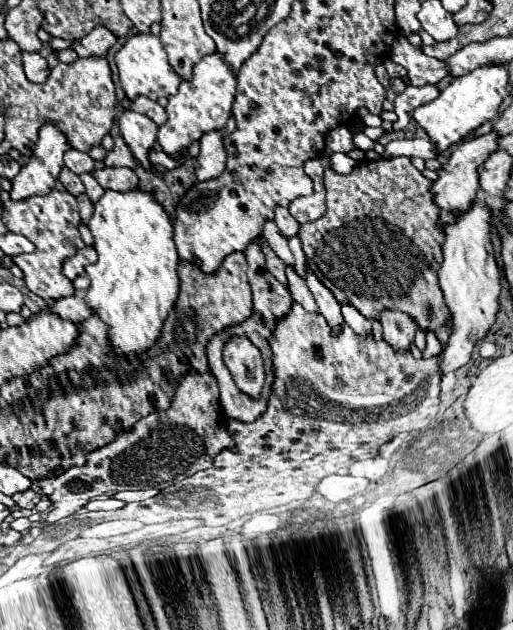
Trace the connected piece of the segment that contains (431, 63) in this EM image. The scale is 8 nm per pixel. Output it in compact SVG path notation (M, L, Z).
M401 34L397 42L393 42L389 58L395 64L401 64L407 70L411 86L425 86L435 84L449 76L449 64L437 58L425 56L421 50L417 50L409 40Z

